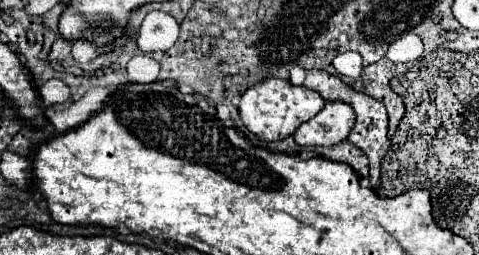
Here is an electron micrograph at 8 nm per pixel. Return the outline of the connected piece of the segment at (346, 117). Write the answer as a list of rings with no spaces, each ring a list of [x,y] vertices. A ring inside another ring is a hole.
[[[326,102],[314,118],[306,120],[294,132],[294,140],[300,146],[334,146],[348,138],[354,118],[354,110],[348,104]]]

